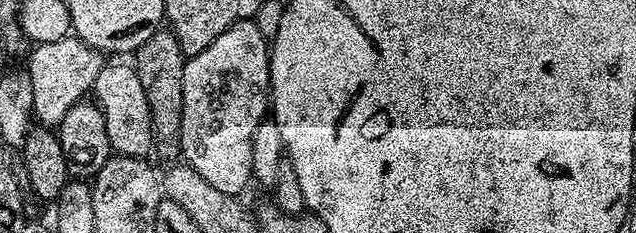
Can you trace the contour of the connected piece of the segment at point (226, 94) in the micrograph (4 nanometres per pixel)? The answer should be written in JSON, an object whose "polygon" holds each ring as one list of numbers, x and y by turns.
{"polygon":[[250,18,233,24,209,48,197,52,197,56,187,58,183,64,183,95,185,104,181,108,181,158,186,165,191,166,198,172,207,183,213,184,213,188,219,189,226,194,242,195,242,190,247,185,252,185,251,169,253,168,253,132,257,132,257,124,261,124,269,114,269,91,271,88,271,55,269,53,269,38,262,34,257,24]]}

